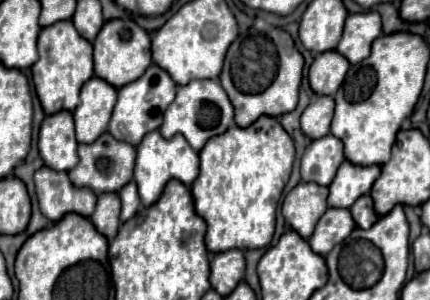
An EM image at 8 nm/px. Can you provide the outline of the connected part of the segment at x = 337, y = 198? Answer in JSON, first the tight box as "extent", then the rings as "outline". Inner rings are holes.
{"extent":[328,161,380,207],"outline":[[[344,161],[330,183],[330,195],[328,195],[328,205],[330,207],[350,207],[358,197],[366,195],[374,181],[380,175],[378,165],[370,167],[358,167],[352,165],[350,161]]]}

